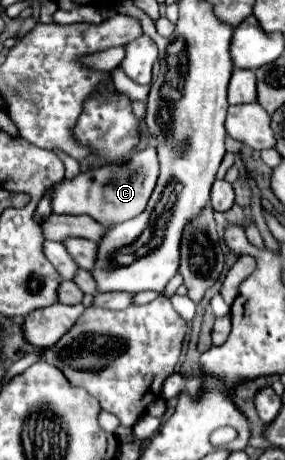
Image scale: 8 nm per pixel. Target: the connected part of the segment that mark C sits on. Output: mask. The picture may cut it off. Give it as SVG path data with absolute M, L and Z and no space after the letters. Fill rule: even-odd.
M150 143L144 151L136 151L128 167L96 167L88 173L80 173L74 179L62 179L54 183L46 193L50 195L52 213L70 213L70 215L90 215L106 229L122 221L136 217L144 211L152 189L158 179L158 157L156 145Z

